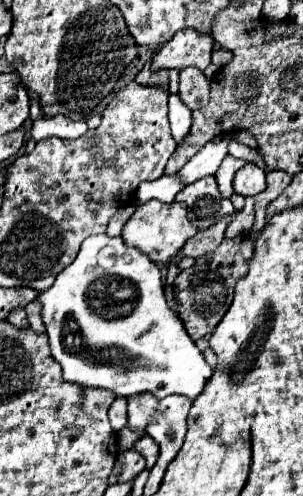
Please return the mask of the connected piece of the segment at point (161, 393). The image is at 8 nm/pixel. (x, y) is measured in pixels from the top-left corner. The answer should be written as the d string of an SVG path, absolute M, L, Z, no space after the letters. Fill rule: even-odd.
M100 233L100 235L90 235L88 239L84 239L82 247L80 247L80 253L78 257L74 259L74 263L70 263L54 281L54 285L40 293L38 297L42 301L42 317L44 317L44 325L46 325L46 335L50 337L50 347L52 349L58 349L58 355L52 355L60 365L62 365L62 371L64 371L64 379L70 381L70 383L78 383L78 385L86 385L86 387L102 387L102 389L110 389L116 393L116 397L130 397L130 395L136 395L136 393L144 393L144 391L150 391L156 399L164 399L168 395L186 395L190 401L194 401L206 387L208 379L212 377L212 367L204 361L204 355L202 351L196 347L196 343L190 339L190 335L186 333L180 317L168 307L166 303L166 297L164 297L164 285L162 285L162 279L160 279L160 269L156 267L156 263L152 263L142 251L134 249L134 247L128 247L122 237L108 237L106 233ZM78 343L84 343L90 351L92 351L92 357L86 357L86 355L80 355L80 353L74 353L74 345Z

